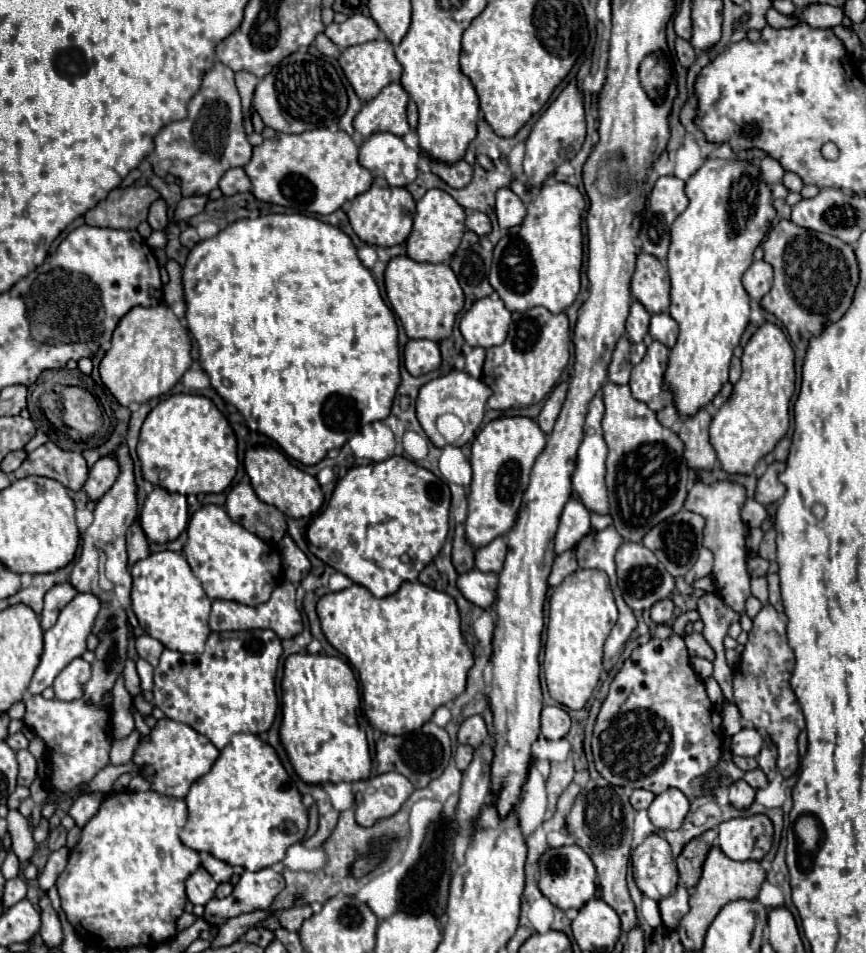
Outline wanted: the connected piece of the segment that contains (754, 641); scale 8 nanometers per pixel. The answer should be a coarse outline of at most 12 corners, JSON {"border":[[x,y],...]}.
{"border":[[787,616],[753,618],[733,674],[745,720],[777,746],[777,768],[799,768],[805,720],[789,684]]}

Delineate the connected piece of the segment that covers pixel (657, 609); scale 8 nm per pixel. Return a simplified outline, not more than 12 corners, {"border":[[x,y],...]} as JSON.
{"border":[[669,598],[653,604],[649,610],[653,624],[665,624],[673,618]]}

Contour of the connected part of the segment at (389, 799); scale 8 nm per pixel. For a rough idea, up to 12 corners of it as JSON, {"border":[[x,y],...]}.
{"border":[[397,772],[353,784],[359,826],[399,812],[413,784]]}

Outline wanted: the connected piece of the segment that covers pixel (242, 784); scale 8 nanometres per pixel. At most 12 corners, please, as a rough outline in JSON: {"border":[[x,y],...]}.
{"border":[[233,736],[193,782],[181,842],[281,862],[309,826],[277,752]]}

